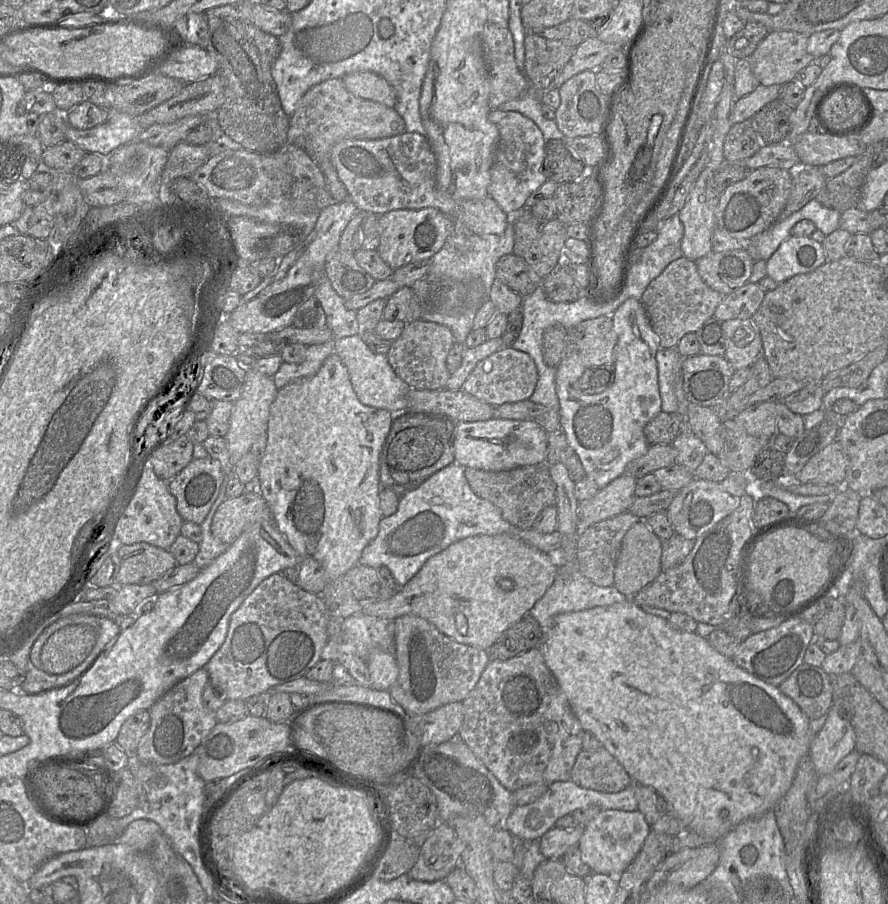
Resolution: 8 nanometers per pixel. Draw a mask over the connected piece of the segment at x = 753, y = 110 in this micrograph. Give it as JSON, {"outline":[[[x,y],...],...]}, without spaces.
{"outline":[[[759,84],[751,93],[735,98],[730,115],[731,125],[752,119],[769,102],[779,99],[782,85],[765,86]]]}

